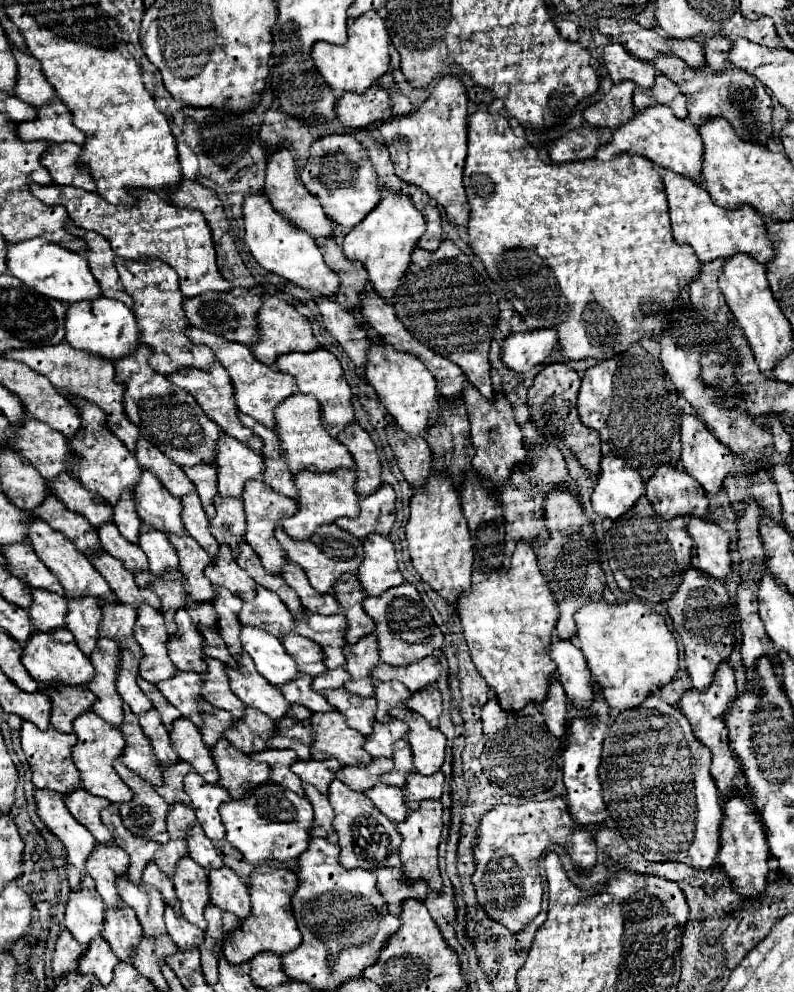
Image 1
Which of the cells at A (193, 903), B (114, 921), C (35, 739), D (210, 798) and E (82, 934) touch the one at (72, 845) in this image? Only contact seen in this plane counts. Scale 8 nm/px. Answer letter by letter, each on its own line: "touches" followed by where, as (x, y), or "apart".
A: apart
B: apart
C: touches (51, 789)
D: apart
E: touches (79, 884)

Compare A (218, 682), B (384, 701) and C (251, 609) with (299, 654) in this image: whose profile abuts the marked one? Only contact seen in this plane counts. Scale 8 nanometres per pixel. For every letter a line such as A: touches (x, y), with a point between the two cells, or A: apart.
A: apart
B: apart
C: touches (285, 633)

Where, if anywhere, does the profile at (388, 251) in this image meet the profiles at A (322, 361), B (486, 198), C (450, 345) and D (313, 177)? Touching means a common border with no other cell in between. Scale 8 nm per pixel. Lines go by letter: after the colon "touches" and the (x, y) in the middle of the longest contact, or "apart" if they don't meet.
A: apart
B: apart
C: touches (404, 276)
D: touches (370, 210)

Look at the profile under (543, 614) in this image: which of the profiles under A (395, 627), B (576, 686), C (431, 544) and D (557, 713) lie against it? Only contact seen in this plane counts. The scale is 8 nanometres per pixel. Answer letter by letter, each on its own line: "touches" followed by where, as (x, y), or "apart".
A: apart
B: touches (552, 658)
C: touches (467, 591)
D: touches (548, 690)

